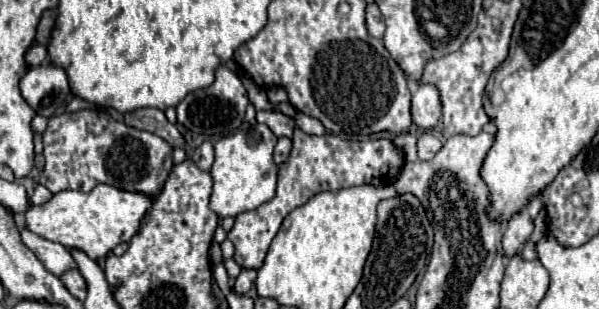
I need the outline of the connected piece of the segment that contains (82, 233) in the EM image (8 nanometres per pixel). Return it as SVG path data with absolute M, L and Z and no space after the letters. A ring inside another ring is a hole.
M97 185L91 193L59 191L47 203L27 209L25 227L43 239L61 243L67 249L79 249L89 259L99 261L107 257L115 245L129 241L137 233L141 219L151 209L151 205L153 199L147 199L141 193L121 191L111 185Z

